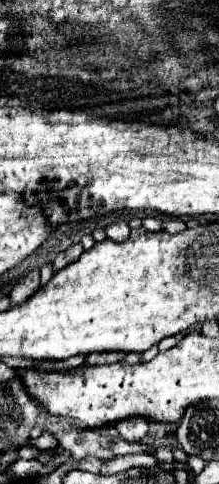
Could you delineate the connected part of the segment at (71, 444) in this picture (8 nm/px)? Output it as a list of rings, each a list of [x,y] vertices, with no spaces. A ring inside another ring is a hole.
[[[84,430],[84,432],[56,432],[54,434],[60,442],[60,446],[56,448],[56,454],[48,454],[48,452],[42,452],[38,456],[38,460],[44,464],[44,462],[50,462],[54,456],[58,456],[60,452],[64,450],[70,450],[70,458],[84,458],[84,456],[98,456],[100,460],[108,462],[114,458],[114,454],[110,452],[110,440],[106,436],[102,436],[98,430]]]

